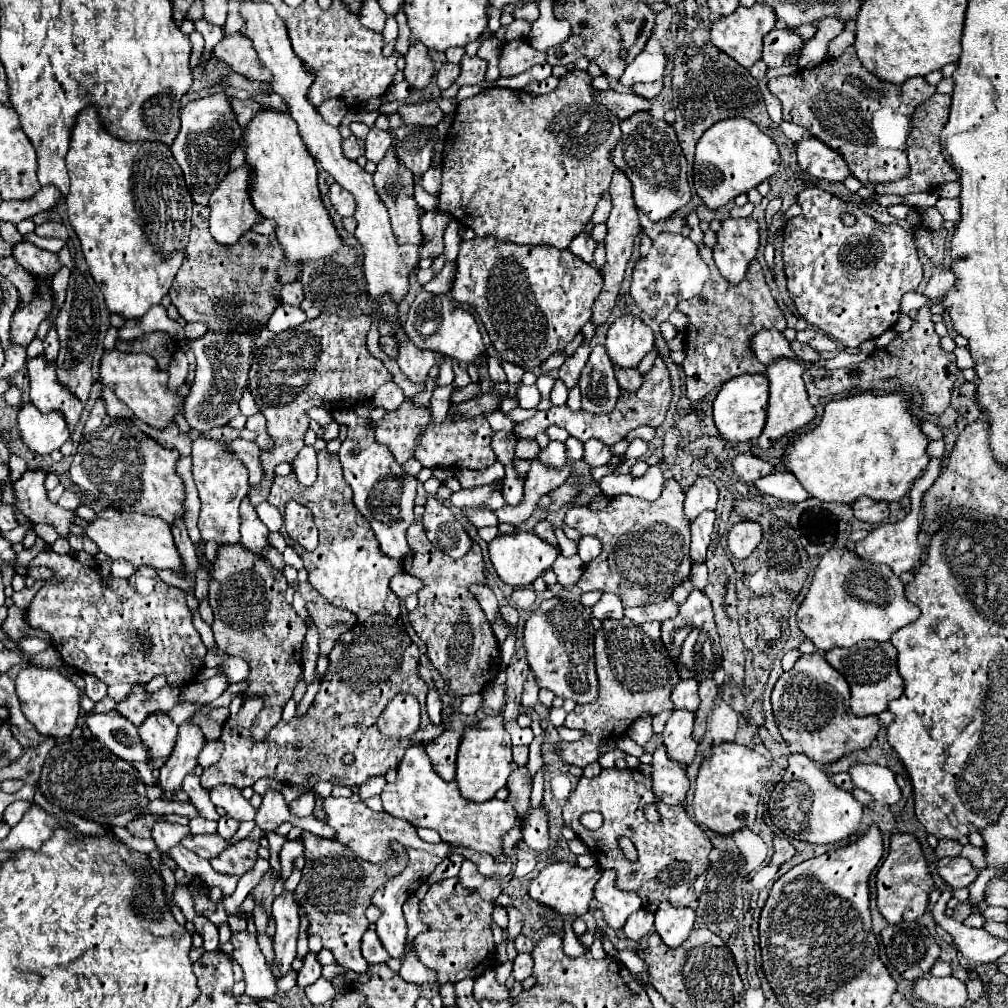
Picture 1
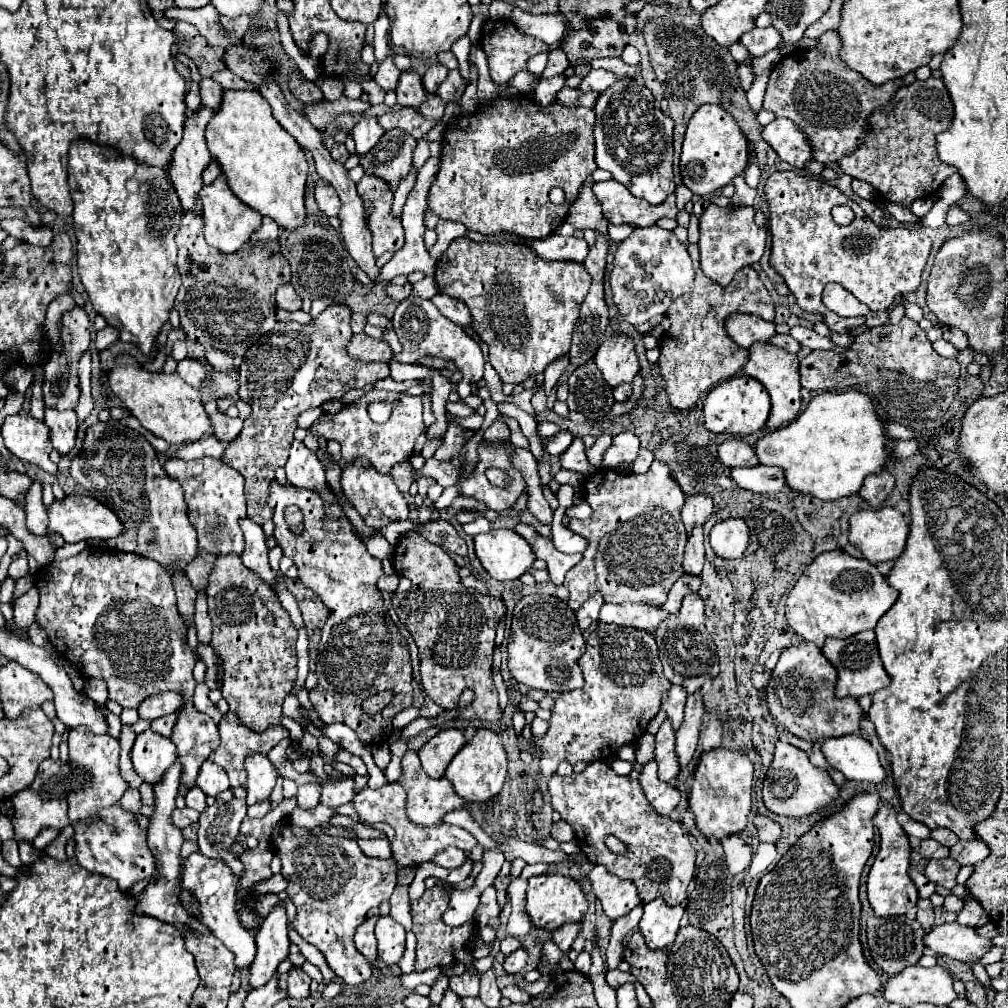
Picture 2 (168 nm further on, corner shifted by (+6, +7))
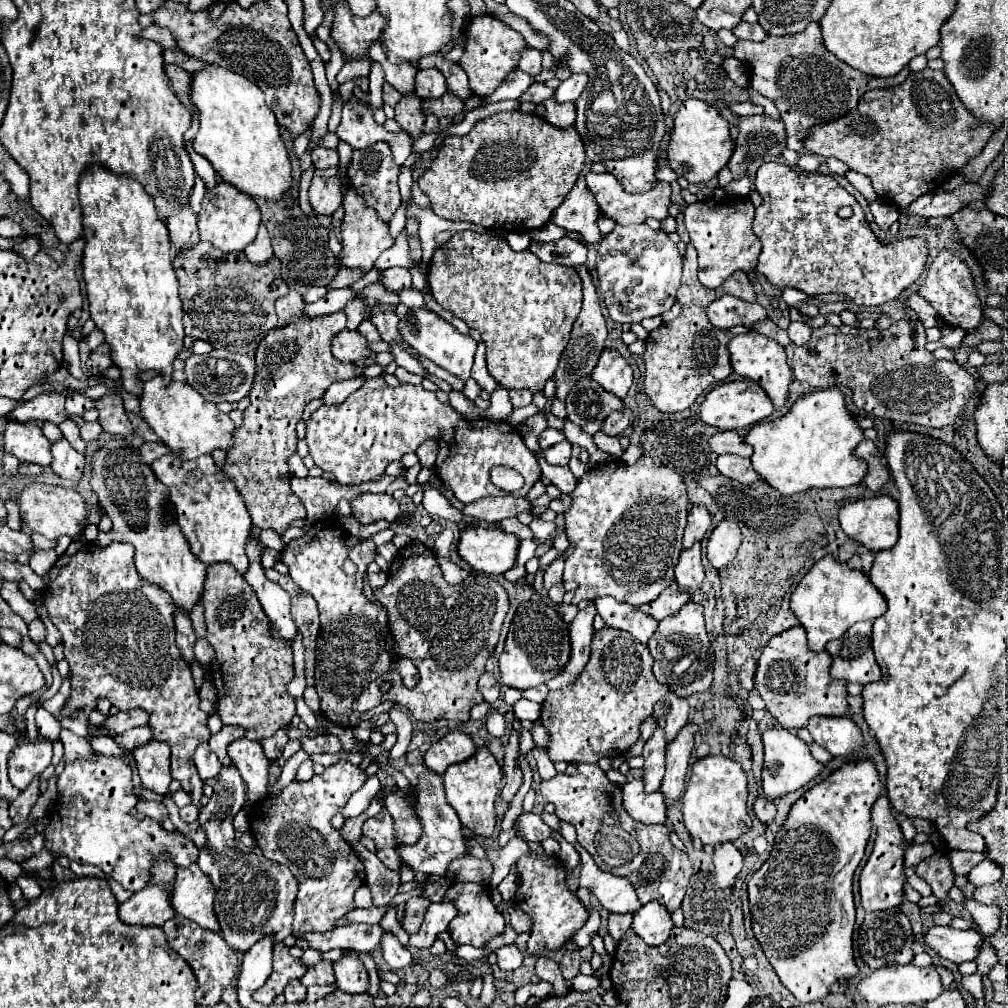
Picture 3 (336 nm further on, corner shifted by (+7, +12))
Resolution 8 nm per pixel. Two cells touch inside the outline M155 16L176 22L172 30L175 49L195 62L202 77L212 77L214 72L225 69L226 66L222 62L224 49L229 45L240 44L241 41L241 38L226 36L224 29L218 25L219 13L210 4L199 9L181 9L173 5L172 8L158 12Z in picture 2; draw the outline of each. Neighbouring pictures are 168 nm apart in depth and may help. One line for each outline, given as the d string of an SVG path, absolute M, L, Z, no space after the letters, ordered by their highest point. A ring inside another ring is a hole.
M207 4L199 9L181 9L174 6L165 11L158 12L155 16L166 18L174 22L184 21L197 27L203 38L208 39L208 43L213 47L225 49L229 45L240 44L241 38L229 38L224 29L218 25L219 13L213 5Z
M178 21L172 31L176 51L191 58L202 77L212 77L214 72L226 68L222 62L224 49L211 46L208 39L201 36L196 26Z

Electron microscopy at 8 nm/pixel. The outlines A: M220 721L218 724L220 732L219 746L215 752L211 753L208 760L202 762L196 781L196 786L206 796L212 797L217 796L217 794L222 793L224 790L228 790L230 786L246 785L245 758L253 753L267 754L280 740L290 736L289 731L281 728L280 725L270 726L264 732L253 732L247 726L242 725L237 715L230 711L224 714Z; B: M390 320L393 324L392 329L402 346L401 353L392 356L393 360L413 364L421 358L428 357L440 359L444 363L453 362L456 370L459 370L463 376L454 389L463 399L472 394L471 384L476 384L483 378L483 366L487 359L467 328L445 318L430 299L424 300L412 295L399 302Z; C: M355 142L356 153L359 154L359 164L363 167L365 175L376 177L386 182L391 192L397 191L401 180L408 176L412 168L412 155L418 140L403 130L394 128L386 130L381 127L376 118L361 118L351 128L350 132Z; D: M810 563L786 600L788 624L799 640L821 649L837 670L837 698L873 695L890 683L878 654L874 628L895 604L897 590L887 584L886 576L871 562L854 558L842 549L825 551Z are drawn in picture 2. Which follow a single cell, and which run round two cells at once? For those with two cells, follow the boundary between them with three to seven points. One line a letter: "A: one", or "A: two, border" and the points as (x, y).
A: two, border (209, 759), (224, 770), (230, 785)
B: one
C: two, border (386, 131), (370, 149), (360, 155)
D: two, border (873, 630), (866, 629), (843, 638), (827, 637), (821, 648)

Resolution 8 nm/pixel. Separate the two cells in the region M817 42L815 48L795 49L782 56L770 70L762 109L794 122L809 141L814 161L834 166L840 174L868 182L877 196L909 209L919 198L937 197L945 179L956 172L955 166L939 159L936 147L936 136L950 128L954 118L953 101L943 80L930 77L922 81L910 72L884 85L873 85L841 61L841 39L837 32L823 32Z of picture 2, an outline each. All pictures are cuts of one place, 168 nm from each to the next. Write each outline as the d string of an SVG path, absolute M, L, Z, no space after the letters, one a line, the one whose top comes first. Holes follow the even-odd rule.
M823 32L817 42L815 48L795 49L782 56L770 70L762 109L794 122L809 141L813 160L835 167L838 159L850 154L861 143L867 129L866 118L871 112L886 105L899 88L912 84L916 77L910 72L884 85L873 85L841 61L841 39L837 32Z
M935 77L923 81L915 79L912 84L899 88L886 105L871 112L866 118L867 129L861 143L850 154L838 159L835 167L840 174L848 174L853 179L871 184L877 196L910 209L912 202L919 198L937 197L945 179L956 172L955 166L939 159L936 147L936 136L951 127L953 118L953 101L943 80Z

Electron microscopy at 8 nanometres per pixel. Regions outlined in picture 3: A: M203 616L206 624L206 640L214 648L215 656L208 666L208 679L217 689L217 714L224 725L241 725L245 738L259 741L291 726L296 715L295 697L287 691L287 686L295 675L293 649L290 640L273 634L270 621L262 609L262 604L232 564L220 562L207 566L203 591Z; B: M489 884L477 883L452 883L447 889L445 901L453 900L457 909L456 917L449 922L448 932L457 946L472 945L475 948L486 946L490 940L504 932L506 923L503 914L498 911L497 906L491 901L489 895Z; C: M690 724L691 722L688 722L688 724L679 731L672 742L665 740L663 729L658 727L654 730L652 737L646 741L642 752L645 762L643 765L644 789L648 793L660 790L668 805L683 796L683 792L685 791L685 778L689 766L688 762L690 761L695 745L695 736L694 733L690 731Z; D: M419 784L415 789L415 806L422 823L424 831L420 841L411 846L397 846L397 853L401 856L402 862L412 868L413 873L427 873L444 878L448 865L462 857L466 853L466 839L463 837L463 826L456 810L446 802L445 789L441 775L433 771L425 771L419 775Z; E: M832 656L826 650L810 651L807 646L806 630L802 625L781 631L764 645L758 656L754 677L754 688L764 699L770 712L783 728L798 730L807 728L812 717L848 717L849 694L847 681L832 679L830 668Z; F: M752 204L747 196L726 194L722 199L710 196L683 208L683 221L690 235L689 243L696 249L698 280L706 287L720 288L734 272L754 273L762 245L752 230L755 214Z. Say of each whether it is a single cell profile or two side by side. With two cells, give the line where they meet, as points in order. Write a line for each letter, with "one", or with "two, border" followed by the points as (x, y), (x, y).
A: one
B: one
C: two, border (667, 742), (664, 753), (664, 773), (659, 789)
D: one
E: one
F: one

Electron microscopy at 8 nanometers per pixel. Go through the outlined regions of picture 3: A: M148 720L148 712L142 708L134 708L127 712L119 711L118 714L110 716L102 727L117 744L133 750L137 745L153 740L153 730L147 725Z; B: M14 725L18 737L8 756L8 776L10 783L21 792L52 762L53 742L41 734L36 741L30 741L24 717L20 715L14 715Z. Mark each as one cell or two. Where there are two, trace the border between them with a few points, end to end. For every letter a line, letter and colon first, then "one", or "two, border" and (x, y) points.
A: two, border (146, 725), (143, 724), (124, 730), (114, 738)
B: one

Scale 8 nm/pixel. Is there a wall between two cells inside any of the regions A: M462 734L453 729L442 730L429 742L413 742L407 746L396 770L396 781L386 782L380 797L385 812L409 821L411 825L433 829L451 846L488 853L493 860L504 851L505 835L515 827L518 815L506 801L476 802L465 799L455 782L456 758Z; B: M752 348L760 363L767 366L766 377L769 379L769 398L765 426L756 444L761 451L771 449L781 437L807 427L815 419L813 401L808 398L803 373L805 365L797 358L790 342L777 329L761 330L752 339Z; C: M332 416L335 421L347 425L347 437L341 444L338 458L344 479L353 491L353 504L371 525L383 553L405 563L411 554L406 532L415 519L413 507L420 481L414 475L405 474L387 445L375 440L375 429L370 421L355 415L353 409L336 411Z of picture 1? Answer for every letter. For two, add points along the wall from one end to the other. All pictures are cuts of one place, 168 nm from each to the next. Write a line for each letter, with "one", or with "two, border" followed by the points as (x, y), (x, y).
A: two, border (425, 744), (424, 749), (432, 768), (443, 779), (447, 781), (454, 780)
B: two, border (798, 358), (782, 357), (767, 366)
C: one

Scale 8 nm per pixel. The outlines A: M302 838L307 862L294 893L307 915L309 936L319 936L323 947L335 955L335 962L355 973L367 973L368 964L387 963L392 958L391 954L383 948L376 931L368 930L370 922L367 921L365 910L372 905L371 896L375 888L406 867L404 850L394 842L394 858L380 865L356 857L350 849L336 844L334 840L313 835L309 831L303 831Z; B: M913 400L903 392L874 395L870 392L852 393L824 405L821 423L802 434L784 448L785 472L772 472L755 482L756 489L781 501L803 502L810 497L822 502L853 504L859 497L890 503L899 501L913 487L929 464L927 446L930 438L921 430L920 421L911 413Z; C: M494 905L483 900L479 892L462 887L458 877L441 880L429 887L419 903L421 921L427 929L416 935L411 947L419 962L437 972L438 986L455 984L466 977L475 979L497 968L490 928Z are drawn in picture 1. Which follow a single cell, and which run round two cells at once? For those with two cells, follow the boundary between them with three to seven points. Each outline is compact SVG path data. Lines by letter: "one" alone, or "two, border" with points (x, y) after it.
A: two, border (367, 929), (361, 937), (360, 949), (362, 957), (368, 963)
B: two, border (787, 470), (794, 475), (810, 496)
C: one

